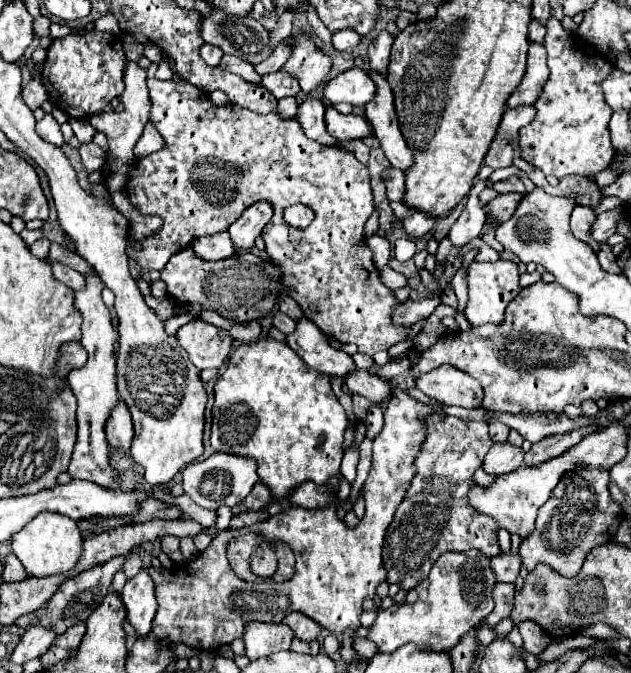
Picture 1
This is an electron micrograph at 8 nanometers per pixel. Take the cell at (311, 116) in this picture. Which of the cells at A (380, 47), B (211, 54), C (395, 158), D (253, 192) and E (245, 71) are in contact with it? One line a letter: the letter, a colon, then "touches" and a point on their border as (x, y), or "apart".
A: apart
B: apart
C: apart
D: touches (310, 137)
E: apart

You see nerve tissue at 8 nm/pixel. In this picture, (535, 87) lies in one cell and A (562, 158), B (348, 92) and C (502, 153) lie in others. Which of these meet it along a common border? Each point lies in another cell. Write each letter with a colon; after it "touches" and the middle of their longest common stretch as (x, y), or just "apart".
A: touches (548, 71)
B: apart
C: touches (520, 106)

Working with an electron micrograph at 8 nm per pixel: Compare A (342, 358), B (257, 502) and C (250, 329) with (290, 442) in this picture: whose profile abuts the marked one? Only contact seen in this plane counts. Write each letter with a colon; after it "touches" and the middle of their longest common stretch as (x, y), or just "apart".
A: touches (305, 363)
B: touches (267, 488)
C: touches (251, 341)

